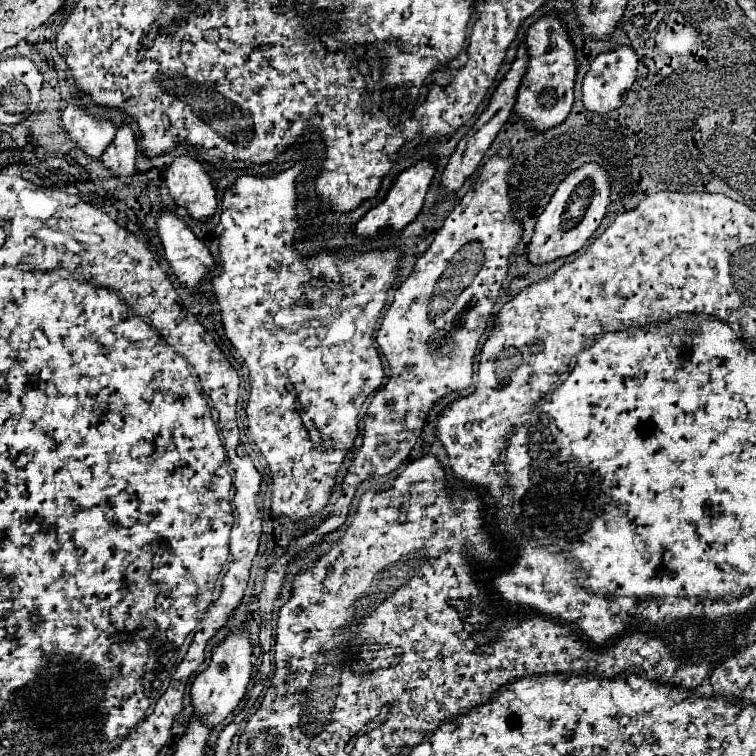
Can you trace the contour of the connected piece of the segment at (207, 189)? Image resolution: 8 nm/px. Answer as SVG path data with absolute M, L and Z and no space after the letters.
M177 156L167 166L165 180L175 204L187 208L187 212L193 218L205 220L215 214L217 210L215 190L201 162L197 162L191 156Z

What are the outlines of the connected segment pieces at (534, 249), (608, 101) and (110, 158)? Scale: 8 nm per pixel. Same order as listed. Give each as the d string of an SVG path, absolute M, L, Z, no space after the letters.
M585 164L579 166L573 174L567 174L565 180L555 190L553 198L541 212L535 224L535 232L529 244L529 260L533 264L545 264L561 256L569 256L583 248L583 244L591 238L591 234L599 228L607 206L609 206L611 186L609 176L605 174L605 168L597 164Z
M619 46L619 48L597 54L583 80L585 108L591 112L597 112L597 114L605 114L605 112L621 106L623 94L633 86L635 78L637 78L637 56L631 46Z
M129 124L117 126L115 140L109 144L109 150L101 154L101 162L109 168L113 176L131 176L135 174L135 156L137 156L137 142L135 132Z

